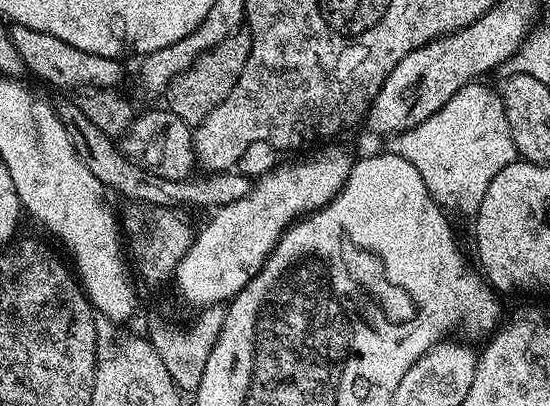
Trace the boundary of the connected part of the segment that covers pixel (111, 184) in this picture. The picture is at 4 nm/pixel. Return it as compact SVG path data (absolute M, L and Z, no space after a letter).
M74 102L68 104L55 105L58 118L62 126L66 126L66 134L74 142L78 154L90 166L90 174L98 178L98 182L104 185L109 193L117 192L120 196L125 196L128 202L143 202L149 206L157 208L179 209L179 204L193 204L196 208L208 208L215 210L222 206L230 206L230 202L238 202L238 198L246 198L250 190L254 187L253 181L244 176L238 170L229 170L227 172L214 172L211 174L195 175L187 180L171 180L162 178L153 172L147 172L140 164L135 164L118 147L117 141L113 137L102 134L86 114Z

